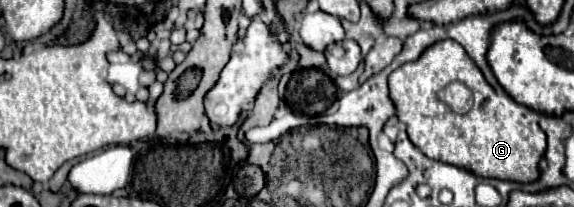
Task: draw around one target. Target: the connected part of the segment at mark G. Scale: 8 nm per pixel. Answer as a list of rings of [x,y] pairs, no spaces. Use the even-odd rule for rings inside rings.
[[[438,41],[418,61],[398,67],[390,75],[390,99],[396,117],[408,125],[410,141],[426,157],[462,167],[478,177],[518,183],[538,179],[538,163],[546,151],[546,135],[538,127],[538,113],[518,105],[514,99],[500,97],[456,41]],[[452,81],[462,81],[474,93],[472,109],[460,119],[436,99],[436,93]]]

